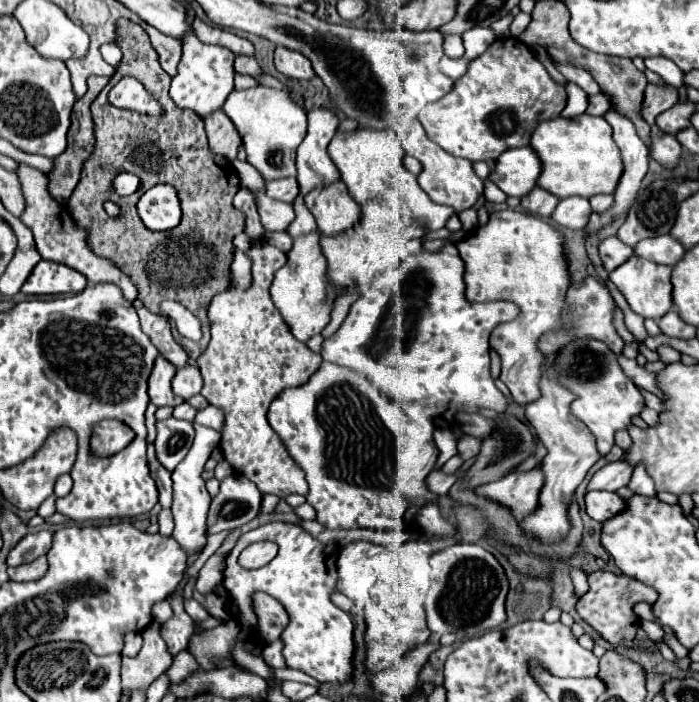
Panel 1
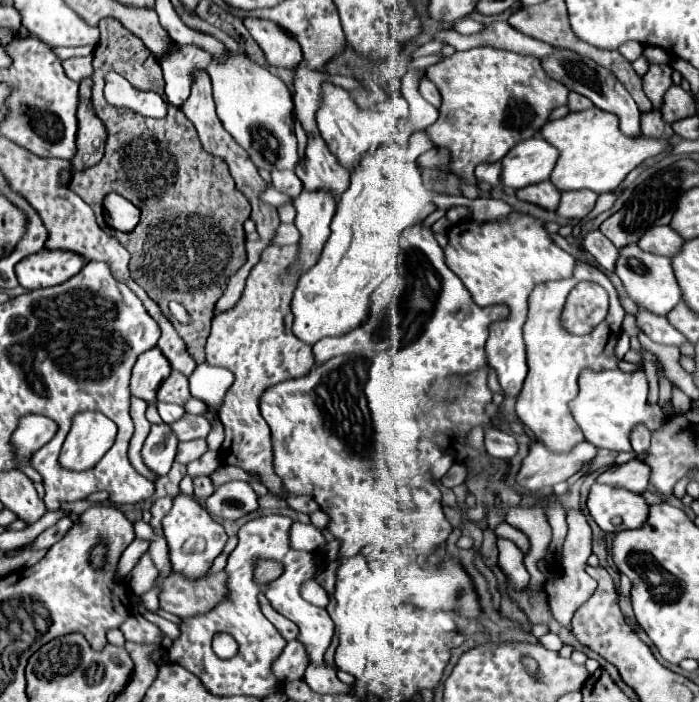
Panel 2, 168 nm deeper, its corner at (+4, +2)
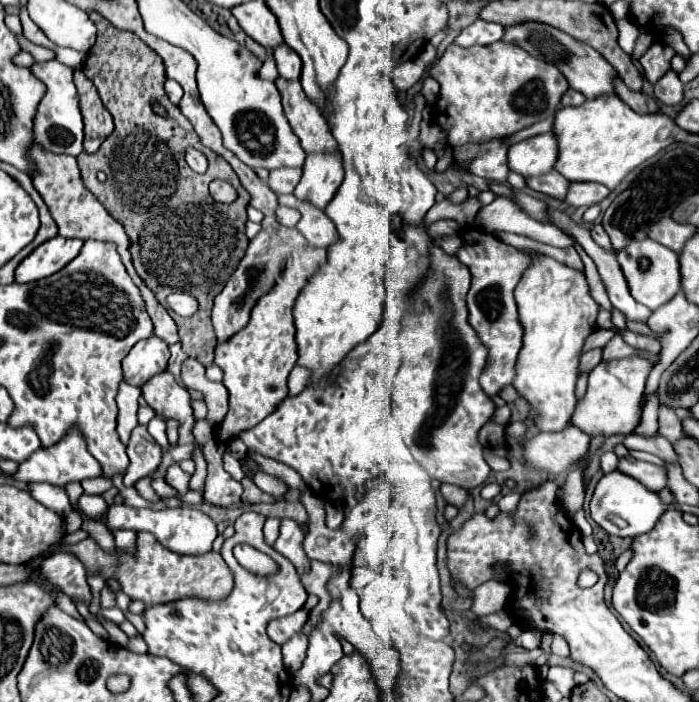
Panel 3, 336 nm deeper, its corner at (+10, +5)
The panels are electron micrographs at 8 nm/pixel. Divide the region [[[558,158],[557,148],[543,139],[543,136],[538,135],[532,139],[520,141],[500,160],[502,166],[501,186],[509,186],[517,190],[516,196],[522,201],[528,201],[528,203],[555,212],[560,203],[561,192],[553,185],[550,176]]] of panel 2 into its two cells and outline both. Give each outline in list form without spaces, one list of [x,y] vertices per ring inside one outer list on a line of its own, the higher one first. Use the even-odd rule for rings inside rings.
[[[543,136],[520,141],[500,160],[501,186],[518,190],[526,185],[550,180],[558,158],[557,148]]]
[[[551,180],[541,181],[533,185],[526,185],[516,191],[516,196],[522,201],[539,205],[548,211],[555,212],[560,203],[561,192]]]

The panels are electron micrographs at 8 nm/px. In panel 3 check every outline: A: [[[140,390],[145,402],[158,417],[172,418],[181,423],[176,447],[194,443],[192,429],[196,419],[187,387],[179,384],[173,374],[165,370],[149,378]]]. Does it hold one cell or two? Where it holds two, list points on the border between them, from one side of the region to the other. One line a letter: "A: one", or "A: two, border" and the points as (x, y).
A: one

